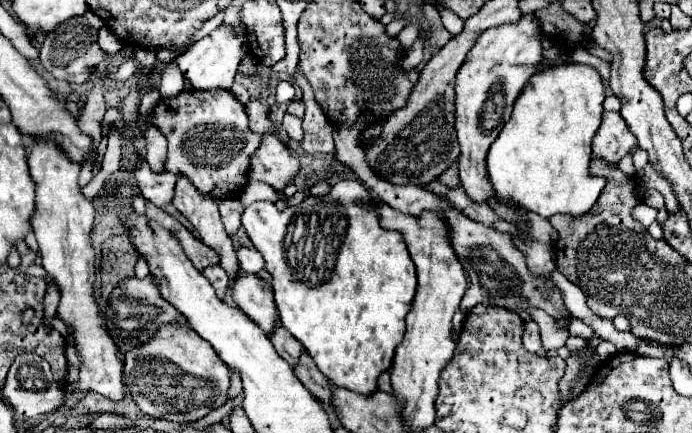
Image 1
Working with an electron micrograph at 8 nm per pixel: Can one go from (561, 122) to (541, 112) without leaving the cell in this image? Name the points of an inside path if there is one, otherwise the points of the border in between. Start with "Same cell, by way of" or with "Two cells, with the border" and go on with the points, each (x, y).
Same cell, by way of (551, 118)

